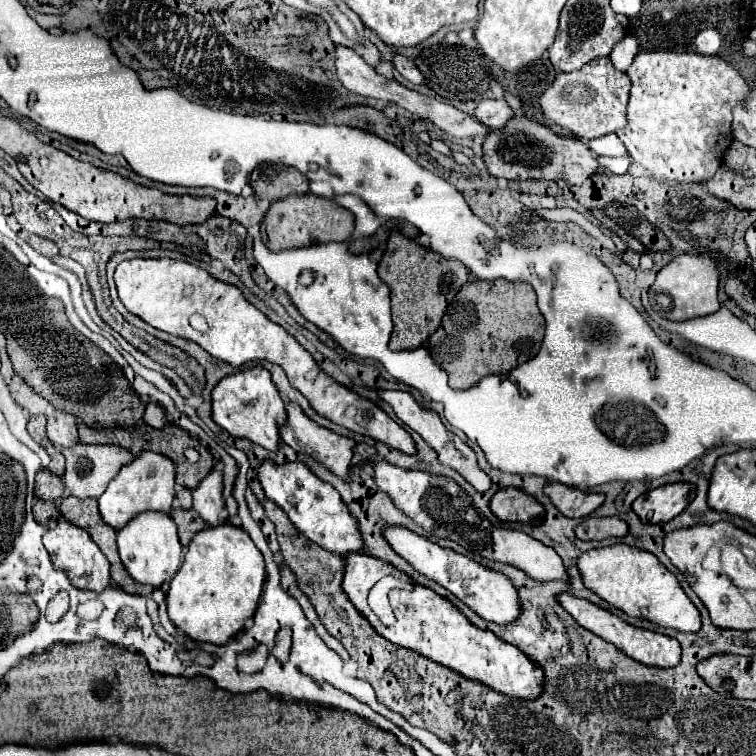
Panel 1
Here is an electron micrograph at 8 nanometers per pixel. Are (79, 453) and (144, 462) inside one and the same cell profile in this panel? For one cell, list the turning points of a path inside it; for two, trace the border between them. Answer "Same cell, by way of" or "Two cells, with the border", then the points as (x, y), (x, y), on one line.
Two cells, with the border (98, 499), (106, 491), (110, 480), (116, 476), (120, 468), (134, 460), (135, 455)

